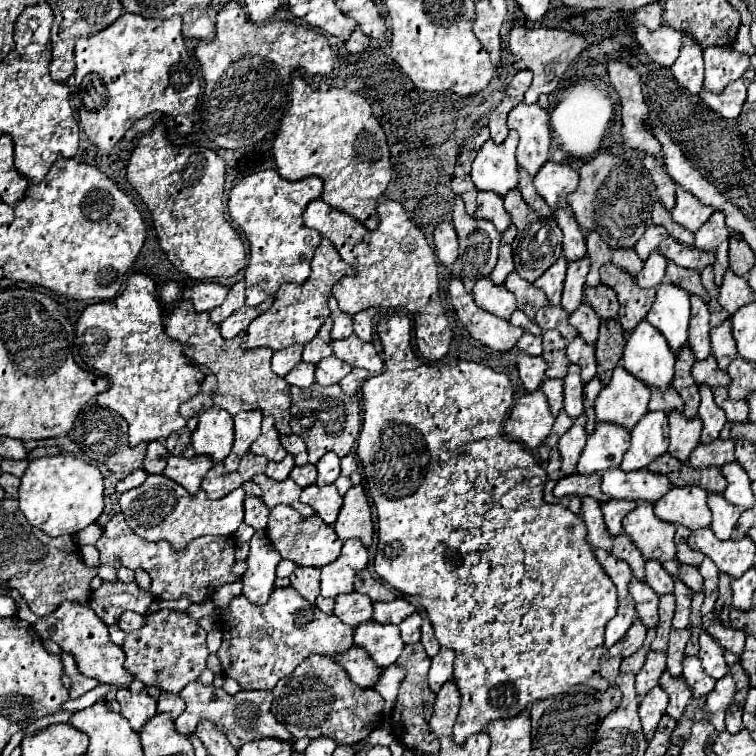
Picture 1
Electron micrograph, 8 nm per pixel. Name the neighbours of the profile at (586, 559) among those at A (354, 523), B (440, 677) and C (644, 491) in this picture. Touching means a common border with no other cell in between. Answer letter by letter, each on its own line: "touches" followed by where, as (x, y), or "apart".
A: touches (365, 489)
B: touches (453, 660)
C: apart

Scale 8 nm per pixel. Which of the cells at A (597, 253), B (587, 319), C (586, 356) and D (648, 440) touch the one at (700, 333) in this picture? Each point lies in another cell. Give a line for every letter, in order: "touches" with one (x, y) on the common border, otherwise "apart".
A: apart
B: apart
C: apart
D: apart

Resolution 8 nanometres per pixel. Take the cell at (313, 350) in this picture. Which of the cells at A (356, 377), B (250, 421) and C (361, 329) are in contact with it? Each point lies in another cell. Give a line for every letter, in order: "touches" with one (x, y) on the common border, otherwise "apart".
A: apart
B: apart
C: apart

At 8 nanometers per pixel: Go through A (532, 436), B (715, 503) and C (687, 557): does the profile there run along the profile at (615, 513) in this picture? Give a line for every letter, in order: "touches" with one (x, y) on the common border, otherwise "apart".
A: apart
B: apart
C: apart

